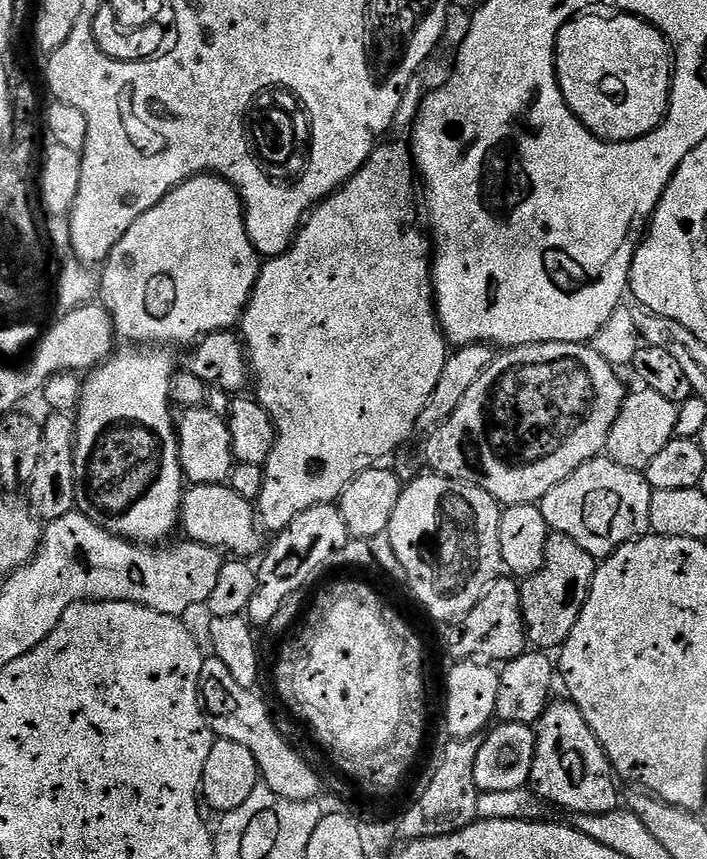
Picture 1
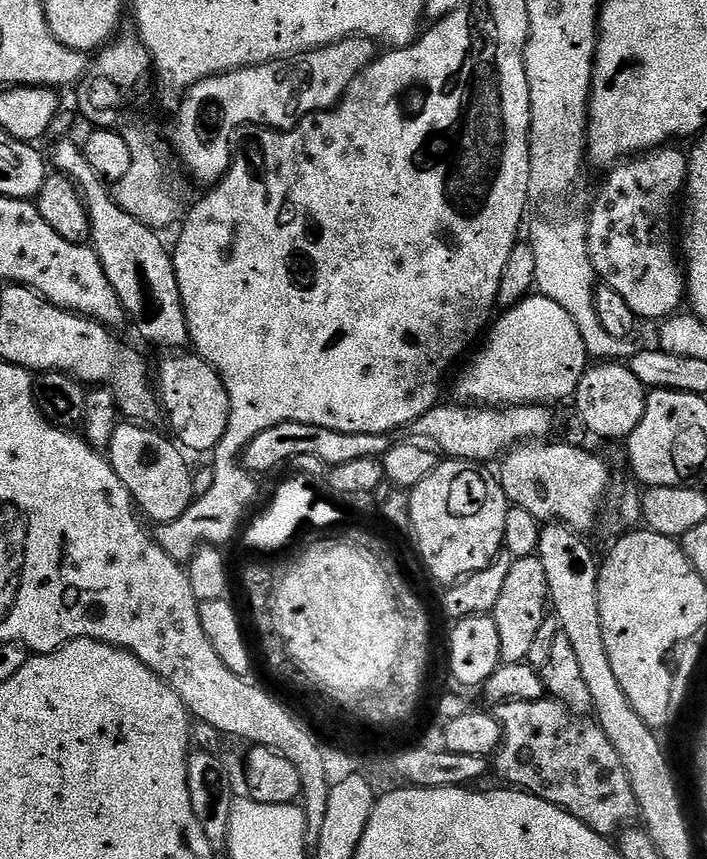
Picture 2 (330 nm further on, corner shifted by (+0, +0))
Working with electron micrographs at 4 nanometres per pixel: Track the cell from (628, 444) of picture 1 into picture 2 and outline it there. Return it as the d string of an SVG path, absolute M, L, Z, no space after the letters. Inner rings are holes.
M596 362L582 374L576 387L574 403L580 420L600 440L627 441L630 434L642 422L646 410L648 392L644 384L634 378L624 362Z

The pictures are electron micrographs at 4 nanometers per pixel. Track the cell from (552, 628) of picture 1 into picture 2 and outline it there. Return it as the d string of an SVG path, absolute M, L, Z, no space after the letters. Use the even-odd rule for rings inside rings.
M539 555L513 559L510 574L506 574L506 582L502 586L502 595L498 597L498 606L490 614L498 626L498 646L503 663L523 664L527 661L534 637L538 635L538 629L549 612L546 570L542 570Z

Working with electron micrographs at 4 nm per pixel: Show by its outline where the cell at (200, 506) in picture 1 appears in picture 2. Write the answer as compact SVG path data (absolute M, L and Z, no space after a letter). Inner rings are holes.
M120 422L113 432L106 455L118 478L122 478L122 486L126 486L132 495L132 503L145 517L148 515L153 520L153 525L159 526L182 518L192 505L194 472L184 461L185 453L167 435L159 436L148 428L151 427L136 422Z

